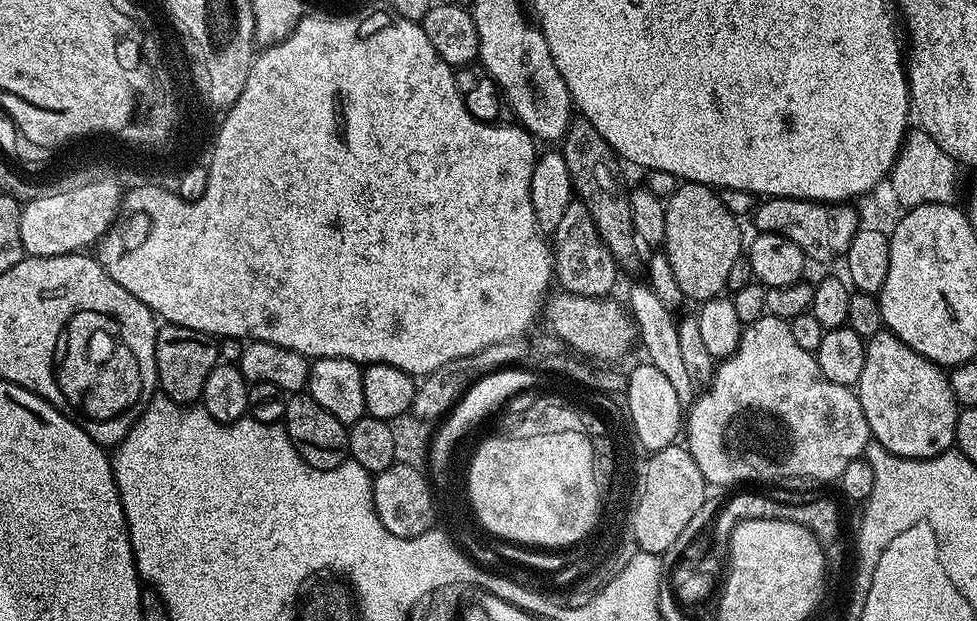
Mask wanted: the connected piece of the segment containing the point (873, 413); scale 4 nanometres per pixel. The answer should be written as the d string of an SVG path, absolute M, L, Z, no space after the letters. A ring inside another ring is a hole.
M882 330L878 334L867 337L866 340L866 362L862 366L862 378L858 385L858 395L860 397L860 405L862 406L862 414L866 414L866 422L871 439L875 443L881 444L888 452L893 452L896 456L905 456L907 460L932 460L936 456L940 456L949 451L956 443L956 418L958 415L958 405L956 403L956 395L952 392L952 382L947 372L941 365L936 364L932 360L927 360L922 354L918 354L909 344L904 344L898 337L887 330Z

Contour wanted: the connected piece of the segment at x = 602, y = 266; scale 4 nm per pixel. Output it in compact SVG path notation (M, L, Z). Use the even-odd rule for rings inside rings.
M572 200L562 215L560 224L552 237L552 253L553 277L555 283L560 284L561 291L574 296L601 299L607 297L610 294L608 292L615 286L616 272L618 273L617 262L598 234L585 204L579 200Z

